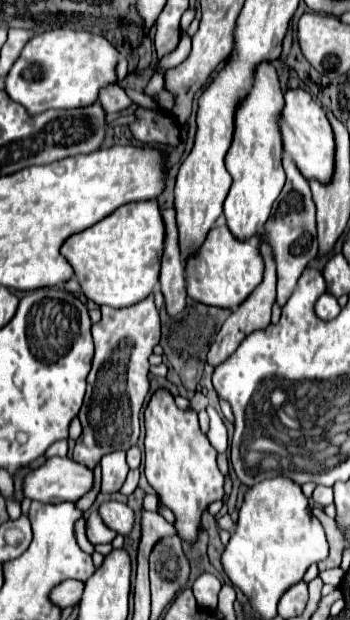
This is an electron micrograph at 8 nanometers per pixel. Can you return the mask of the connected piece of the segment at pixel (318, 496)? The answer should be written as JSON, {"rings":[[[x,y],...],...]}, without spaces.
{"rings":[[[318,485],[318,487],[314,489],[314,493],[312,493],[312,499],[314,499],[318,505],[322,505],[322,507],[330,505],[330,503],[332,503],[332,487],[322,487],[322,485]]]}

